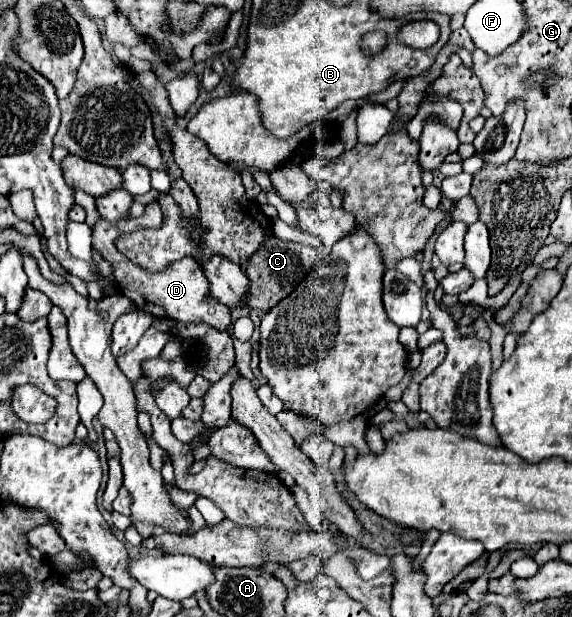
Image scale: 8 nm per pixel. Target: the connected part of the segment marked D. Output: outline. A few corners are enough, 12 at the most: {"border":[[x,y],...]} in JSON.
{"border":[[155,202],[141,218],[95,222],[93,248],[139,310],[225,330],[229,308],[193,256],[153,272],[115,246],[117,236],[157,230]]}

